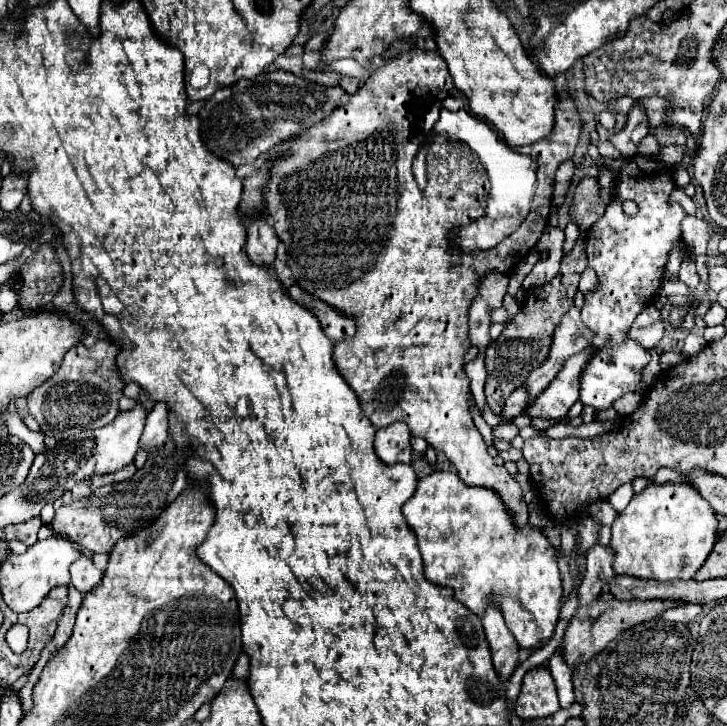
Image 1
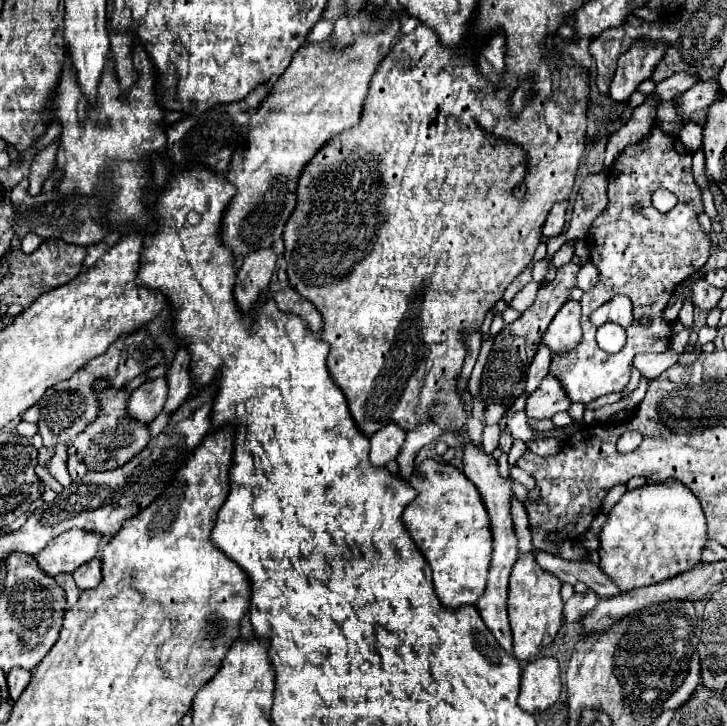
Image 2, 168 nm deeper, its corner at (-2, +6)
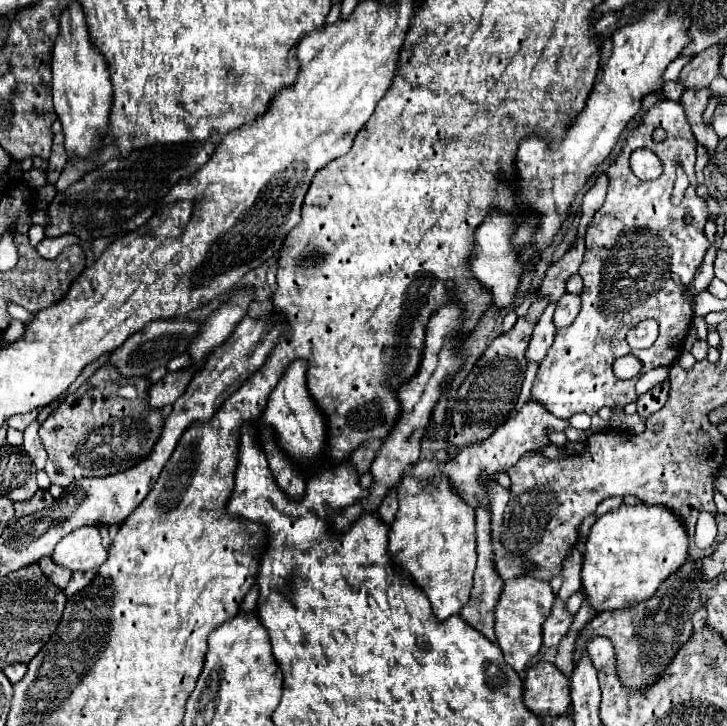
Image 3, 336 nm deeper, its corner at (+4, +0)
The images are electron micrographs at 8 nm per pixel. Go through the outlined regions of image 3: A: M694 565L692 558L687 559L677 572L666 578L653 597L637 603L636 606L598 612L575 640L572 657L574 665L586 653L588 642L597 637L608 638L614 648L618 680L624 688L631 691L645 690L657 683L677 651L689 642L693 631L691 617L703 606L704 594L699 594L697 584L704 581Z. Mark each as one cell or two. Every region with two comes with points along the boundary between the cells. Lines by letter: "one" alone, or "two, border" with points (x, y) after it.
A: one

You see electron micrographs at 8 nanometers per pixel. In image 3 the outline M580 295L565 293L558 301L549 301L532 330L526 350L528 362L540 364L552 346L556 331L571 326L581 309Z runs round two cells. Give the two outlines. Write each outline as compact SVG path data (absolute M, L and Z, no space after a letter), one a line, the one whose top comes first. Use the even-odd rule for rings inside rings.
M565 293L557 301L553 316L556 331L571 326L581 309L580 295Z
M549 301L543 315L532 330L532 335L528 348L526 350L526 359L528 362L540 364L546 357L549 347L552 346L556 334L555 325L553 325L553 316L557 301Z

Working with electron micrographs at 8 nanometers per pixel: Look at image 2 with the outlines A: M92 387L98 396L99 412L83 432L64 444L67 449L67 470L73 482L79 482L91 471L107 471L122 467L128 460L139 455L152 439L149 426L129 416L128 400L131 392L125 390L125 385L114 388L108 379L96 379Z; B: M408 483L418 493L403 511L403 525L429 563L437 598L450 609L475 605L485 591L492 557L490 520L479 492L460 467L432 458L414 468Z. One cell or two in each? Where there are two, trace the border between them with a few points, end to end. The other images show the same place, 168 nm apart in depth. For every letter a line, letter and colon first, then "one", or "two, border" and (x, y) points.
A: one
B: one

